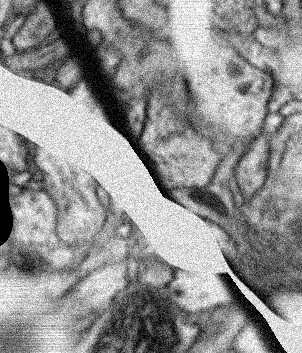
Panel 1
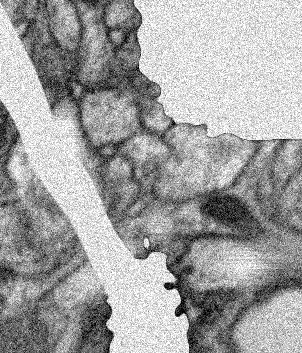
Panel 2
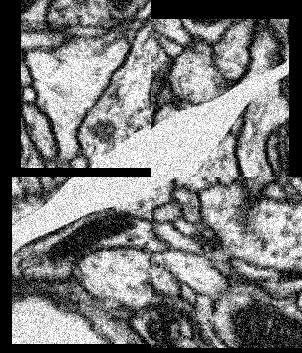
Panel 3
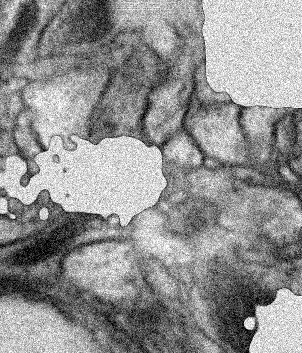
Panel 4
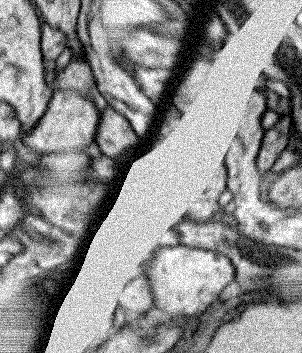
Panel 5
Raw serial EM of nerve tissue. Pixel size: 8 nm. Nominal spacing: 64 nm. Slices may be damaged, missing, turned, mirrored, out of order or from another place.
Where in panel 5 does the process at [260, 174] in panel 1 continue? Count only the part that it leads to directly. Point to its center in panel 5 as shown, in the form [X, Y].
[274, 141]

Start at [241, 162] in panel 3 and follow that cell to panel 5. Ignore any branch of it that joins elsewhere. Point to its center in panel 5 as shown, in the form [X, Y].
[18, 78]

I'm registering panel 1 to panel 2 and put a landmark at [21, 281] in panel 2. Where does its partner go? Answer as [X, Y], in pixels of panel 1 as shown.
[48, 274]

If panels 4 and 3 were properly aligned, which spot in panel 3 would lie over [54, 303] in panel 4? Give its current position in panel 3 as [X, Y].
[76, 308]

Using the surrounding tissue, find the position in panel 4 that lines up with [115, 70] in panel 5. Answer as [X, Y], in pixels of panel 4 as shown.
[167, 92]

